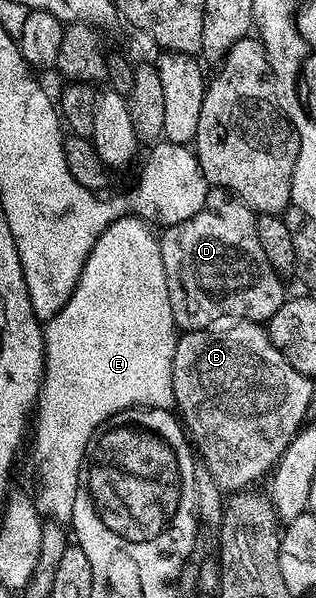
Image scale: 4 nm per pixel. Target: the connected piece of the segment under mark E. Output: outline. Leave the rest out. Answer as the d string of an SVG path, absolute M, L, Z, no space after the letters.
M135 216L109 223L96 237L70 300L43 327L44 383L34 411L38 476L34 501L41 517L57 525L66 526L72 521L80 465L97 428L119 410L172 410L176 405L172 361L178 327L170 308L160 239L155 233L152 235L152 230L148 222Z

